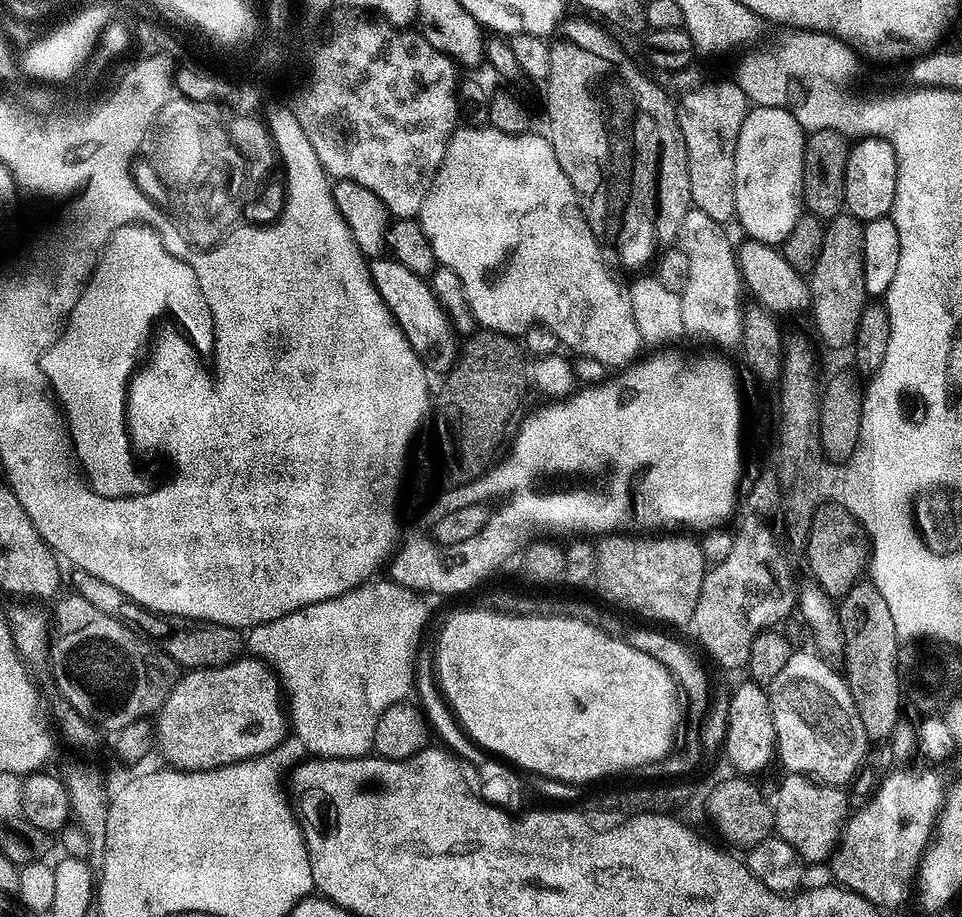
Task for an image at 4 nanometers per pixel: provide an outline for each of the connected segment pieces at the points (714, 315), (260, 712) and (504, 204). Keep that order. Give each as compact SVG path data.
M692 207L686 218L682 218L678 247L690 258L690 278L679 295L685 333L720 348L732 348L743 341L746 308L740 305L742 281L736 264L736 248L724 232L727 232L725 225L714 222L714 218L697 208Z
M237 658L231 664L223 664L217 668L198 668L195 670L188 670L177 679L176 685L170 690L170 694L166 698L166 702L160 707L158 719L154 724L154 732L158 737L158 744L160 740L160 748L164 751L164 756L169 760L171 767L176 770L183 770L186 772L205 772L206 770L214 770L221 768L227 764L237 764L240 760L249 760L255 756L266 754L270 750L274 750L280 743L284 741L284 737L290 732L290 716L286 711L286 700L280 697L280 690L282 692L282 680L279 675L269 665L265 664L259 658Z
M491 126L464 127L457 127L456 133L453 134L452 140L448 144L448 153L444 155L444 162L420 207L418 223L428 239L430 250L436 255L437 265L454 270L454 274L458 274L458 282L462 282L466 302L474 314L477 325L490 332L500 332L503 336L520 338L527 328L535 329L536 321L540 320L540 316L536 316L536 212L576 212L580 203L576 201L574 186L570 186L570 178L566 178L562 166L558 166L558 158L554 158L552 142L547 135L508 135Z

